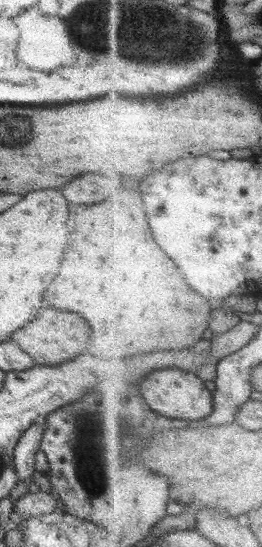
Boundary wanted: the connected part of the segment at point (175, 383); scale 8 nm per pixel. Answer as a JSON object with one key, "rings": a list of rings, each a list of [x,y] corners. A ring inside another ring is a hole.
{"rings":[[[183,369],[158,370],[150,374],[144,382],[144,396],[152,404],[154,410],[158,410],[164,416],[170,418],[184,418],[184,420],[210,419],[215,414],[214,392],[206,386],[205,380],[197,376],[195,371],[184,371]]]}

